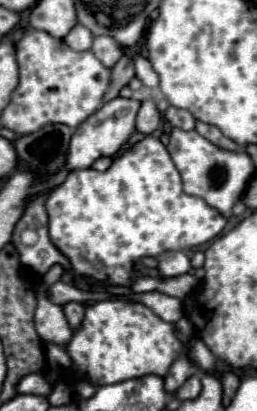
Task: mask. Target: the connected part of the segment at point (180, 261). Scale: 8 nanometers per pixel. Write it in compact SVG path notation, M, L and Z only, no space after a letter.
M162 252L158 256L160 274L186 274L190 268L190 258L184 252Z

